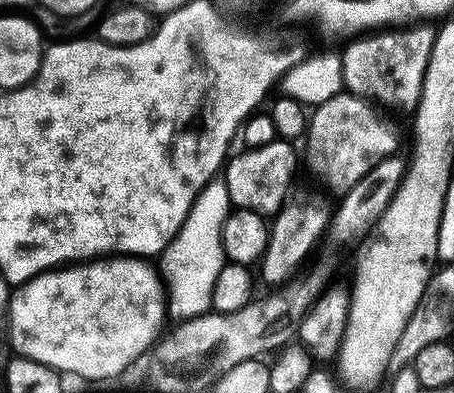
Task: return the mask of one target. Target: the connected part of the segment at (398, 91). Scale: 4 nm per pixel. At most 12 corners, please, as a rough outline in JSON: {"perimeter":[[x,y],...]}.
{"perimeter":[[416,23],[342,49],[344,89],[415,107],[437,30]]}

